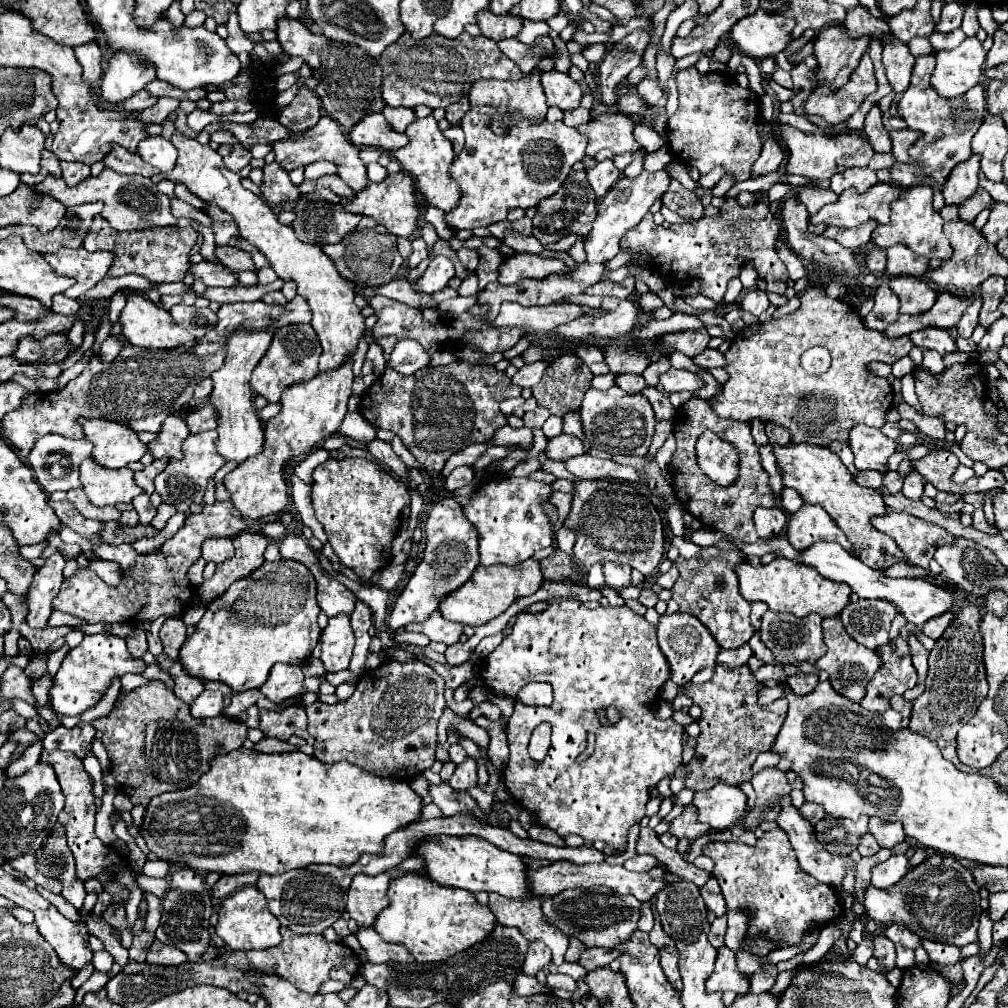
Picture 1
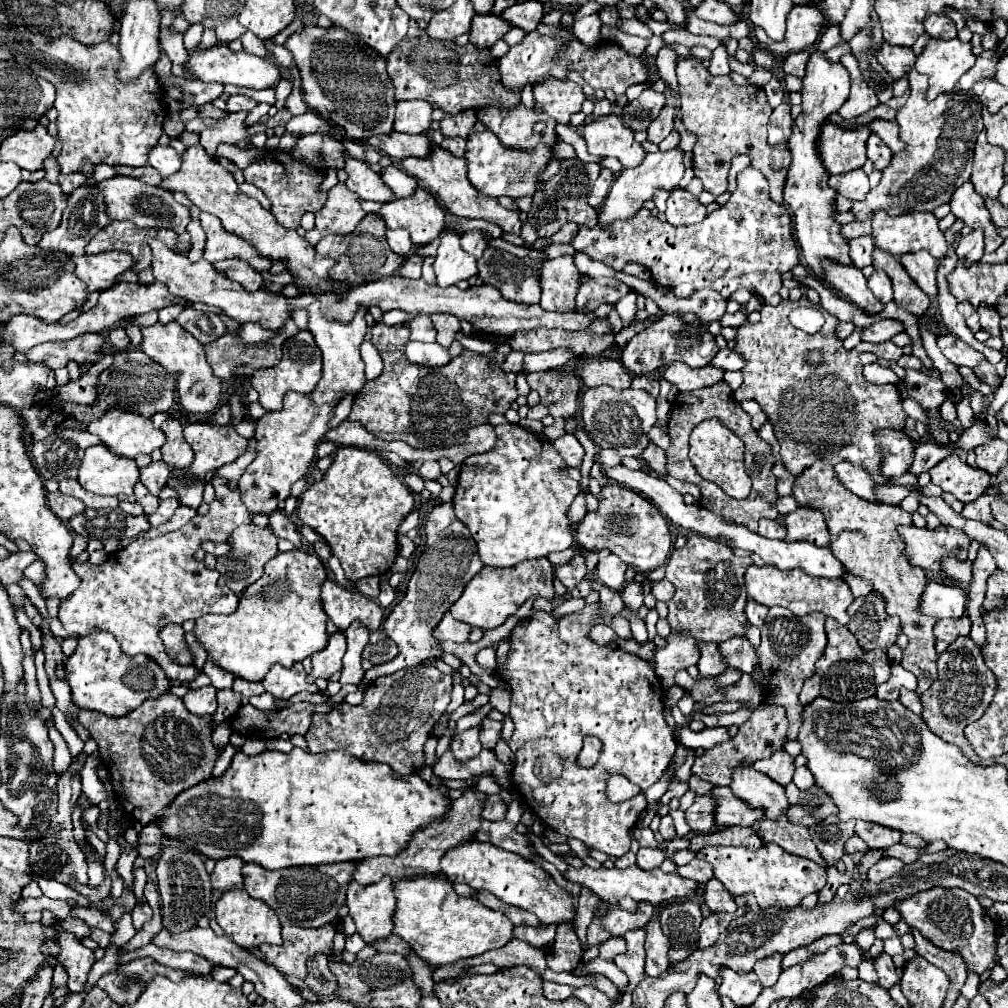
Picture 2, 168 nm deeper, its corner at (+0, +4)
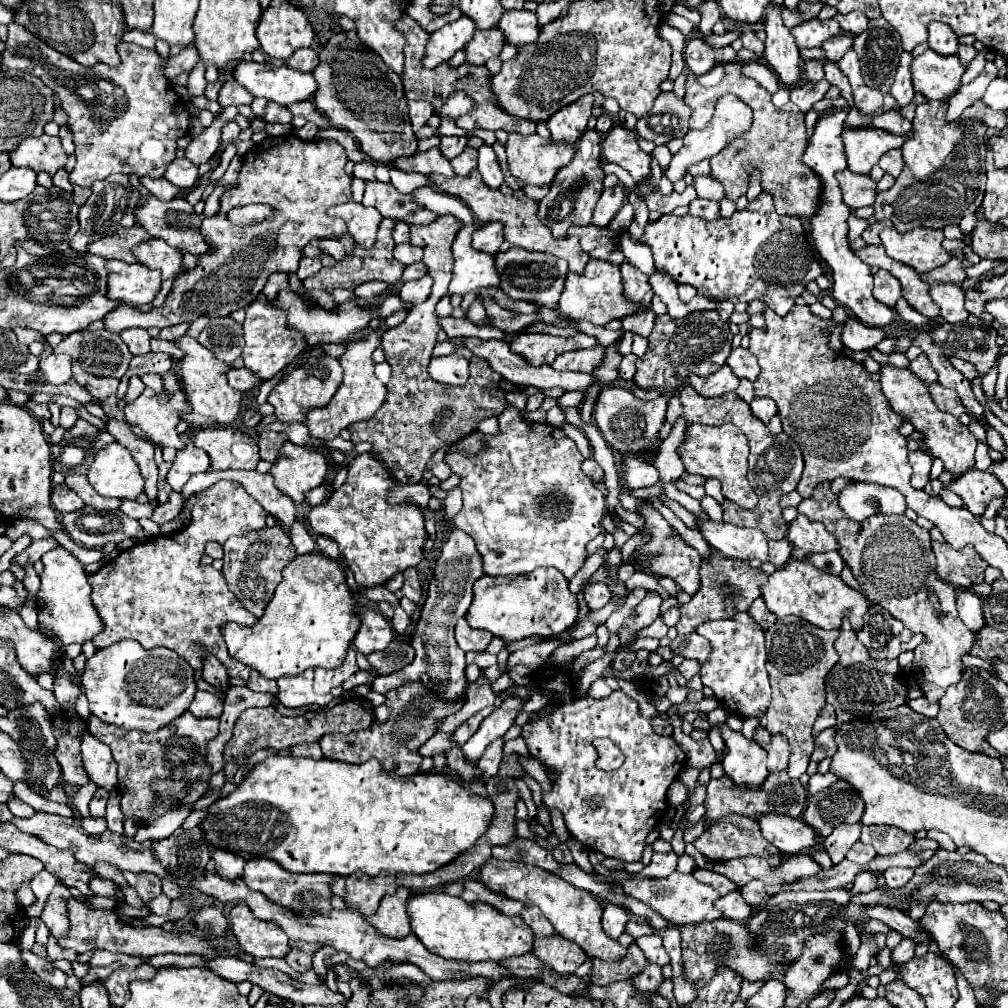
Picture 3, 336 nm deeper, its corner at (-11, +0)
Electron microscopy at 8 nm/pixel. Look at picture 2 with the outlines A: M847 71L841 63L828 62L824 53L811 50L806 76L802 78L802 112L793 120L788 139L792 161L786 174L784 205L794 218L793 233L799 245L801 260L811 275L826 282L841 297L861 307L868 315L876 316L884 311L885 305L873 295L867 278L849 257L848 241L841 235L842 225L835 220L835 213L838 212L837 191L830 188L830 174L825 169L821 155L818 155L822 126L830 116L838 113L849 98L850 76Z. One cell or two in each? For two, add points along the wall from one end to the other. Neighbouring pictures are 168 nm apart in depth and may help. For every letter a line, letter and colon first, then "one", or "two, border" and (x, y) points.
A: two, border (852, 265), (824, 260), (821, 265), (825, 281)

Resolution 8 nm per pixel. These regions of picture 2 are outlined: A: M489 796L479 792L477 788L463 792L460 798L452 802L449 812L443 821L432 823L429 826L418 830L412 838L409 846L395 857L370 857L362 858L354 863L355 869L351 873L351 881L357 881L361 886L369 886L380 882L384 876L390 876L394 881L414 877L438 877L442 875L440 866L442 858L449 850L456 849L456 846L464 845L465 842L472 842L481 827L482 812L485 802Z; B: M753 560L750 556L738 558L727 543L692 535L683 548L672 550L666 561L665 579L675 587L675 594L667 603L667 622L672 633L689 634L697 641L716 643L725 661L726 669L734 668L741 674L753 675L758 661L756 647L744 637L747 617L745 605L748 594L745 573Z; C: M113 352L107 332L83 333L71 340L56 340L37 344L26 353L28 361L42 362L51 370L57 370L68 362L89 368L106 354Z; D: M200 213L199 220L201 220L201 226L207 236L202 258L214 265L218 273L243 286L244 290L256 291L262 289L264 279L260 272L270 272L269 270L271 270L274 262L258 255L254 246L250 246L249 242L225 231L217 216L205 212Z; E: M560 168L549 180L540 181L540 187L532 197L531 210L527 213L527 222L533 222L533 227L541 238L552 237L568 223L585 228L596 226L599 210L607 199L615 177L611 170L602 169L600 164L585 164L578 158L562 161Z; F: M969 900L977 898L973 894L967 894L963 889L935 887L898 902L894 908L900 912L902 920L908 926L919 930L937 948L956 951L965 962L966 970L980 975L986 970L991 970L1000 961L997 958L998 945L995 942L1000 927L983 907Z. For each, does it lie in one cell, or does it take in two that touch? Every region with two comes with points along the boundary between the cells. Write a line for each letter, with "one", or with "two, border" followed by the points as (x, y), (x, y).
A: one
B: two, border (743, 637), (733, 636), (716, 643)
C: one
D: two, border (214, 264), (217, 260), (221, 259), (239, 258), (260, 271)
E: two, border (602, 169), (594, 180), (587, 197), (587, 202), (598, 210)
F: one

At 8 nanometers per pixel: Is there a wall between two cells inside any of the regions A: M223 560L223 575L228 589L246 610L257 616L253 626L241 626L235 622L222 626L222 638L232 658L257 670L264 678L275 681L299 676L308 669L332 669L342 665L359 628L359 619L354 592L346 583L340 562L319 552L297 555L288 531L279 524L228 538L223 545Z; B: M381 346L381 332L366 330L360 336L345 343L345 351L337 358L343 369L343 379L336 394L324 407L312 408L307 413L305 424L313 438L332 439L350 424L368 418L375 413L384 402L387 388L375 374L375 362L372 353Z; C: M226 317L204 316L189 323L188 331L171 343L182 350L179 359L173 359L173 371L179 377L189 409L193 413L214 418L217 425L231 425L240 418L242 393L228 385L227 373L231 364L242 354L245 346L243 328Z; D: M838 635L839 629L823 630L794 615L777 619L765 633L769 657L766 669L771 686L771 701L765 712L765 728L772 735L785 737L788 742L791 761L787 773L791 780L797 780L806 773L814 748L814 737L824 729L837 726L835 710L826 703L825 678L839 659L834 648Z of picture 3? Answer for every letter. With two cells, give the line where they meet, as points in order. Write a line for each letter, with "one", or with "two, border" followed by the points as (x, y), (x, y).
A: two, border (297, 555), (282, 569), (281, 579), (274, 588), (273, 595), (257, 617)
B: one
C: two, border (185, 333), (194, 337), (218, 358), (230, 365)
D: two, border (825, 702), (813, 721), (813, 737)

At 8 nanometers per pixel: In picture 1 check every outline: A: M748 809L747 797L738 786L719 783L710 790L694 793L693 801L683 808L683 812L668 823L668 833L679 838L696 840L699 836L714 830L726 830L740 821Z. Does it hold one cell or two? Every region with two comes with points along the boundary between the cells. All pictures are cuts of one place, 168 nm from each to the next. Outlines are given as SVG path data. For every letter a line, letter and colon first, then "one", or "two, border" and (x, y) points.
A: two, border (692, 802), (697, 811), (697, 817), (713, 829)

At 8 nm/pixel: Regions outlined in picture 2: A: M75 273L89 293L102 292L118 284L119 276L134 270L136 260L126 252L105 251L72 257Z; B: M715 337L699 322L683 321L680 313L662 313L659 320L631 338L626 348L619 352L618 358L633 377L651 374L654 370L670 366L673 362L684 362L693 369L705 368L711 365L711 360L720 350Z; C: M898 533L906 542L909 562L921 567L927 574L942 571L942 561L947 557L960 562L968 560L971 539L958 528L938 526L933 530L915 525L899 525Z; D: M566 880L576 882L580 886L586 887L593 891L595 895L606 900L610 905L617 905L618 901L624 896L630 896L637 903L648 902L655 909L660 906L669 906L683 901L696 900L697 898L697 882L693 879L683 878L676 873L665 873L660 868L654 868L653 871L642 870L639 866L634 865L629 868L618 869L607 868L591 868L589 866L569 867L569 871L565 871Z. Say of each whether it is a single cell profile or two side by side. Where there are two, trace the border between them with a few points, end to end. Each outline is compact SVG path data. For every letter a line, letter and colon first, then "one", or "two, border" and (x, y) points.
A: one
B: one
C: one
D: one

